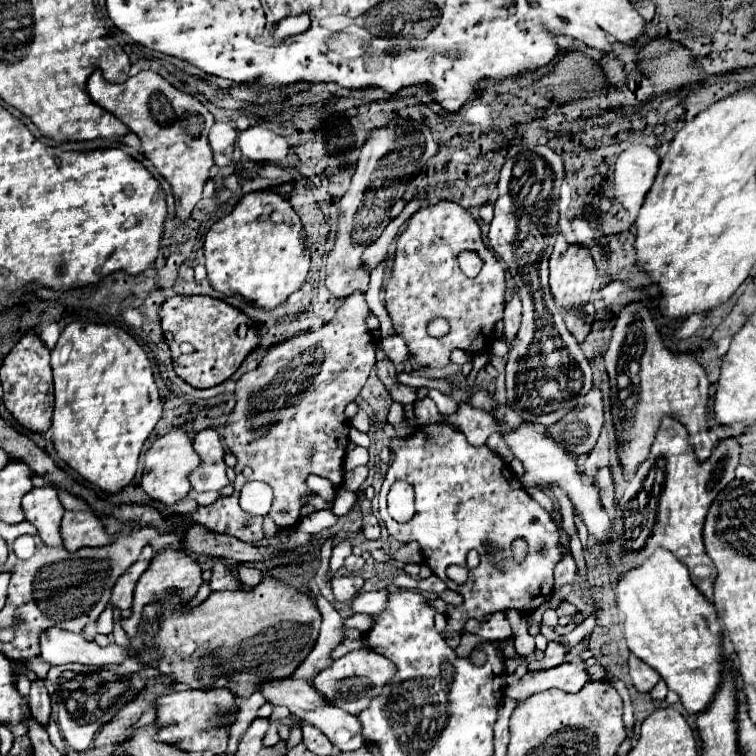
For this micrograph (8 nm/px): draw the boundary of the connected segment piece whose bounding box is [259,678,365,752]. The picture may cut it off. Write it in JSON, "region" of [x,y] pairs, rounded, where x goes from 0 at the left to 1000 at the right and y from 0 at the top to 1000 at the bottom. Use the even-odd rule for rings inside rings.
{"region":[[[374,897],[374,899],[351,899],[343,905],[343,915],[351,921],[351,926],[361,934],[380,934],[382,942],[388,947],[401,950],[403,955],[414,958],[417,963],[422,963],[433,979],[448,989],[451,995],[464,995],[464,992],[475,992],[480,989],[480,974],[478,974],[478,958],[472,952],[472,947],[454,942],[451,937],[443,937],[440,931],[433,931],[433,926],[427,926],[427,921],[422,915],[417,915],[417,910],[411,910],[411,902],[406,899],[388,899],[388,897]]]}

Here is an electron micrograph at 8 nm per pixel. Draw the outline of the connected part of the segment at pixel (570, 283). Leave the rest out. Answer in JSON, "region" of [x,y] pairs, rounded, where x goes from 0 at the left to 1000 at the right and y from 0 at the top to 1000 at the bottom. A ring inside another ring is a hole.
{"region":[[[737,312],[729,344],[726,344],[726,381],[734,394],[734,399],[750,413],[750,410],[766,410],[782,397],[782,386],[790,370],[790,352],[782,341],[782,333],[771,325],[755,325],[745,317],[745,312]]]}

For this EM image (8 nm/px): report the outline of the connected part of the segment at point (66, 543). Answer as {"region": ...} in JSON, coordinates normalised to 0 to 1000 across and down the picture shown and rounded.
{"region":[[[86,677],[81,688],[83,725],[102,730],[112,722],[139,722],[147,717],[134,688],[123,677]]]}

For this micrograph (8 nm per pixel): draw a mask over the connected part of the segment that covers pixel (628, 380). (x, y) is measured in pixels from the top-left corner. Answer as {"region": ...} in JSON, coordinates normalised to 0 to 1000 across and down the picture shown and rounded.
{"region":[[[840,399],[824,407],[811,434],[811,447],[800,468],[800,484],[808,508],[808,548],[816,571],[816,601],[827,635],[832,635],[848,611],[856,608],[874,556],[888,550],[898,556],[914,579],[922,611],[938,608],[946,585],[933,579],[935,566],[935,516],[938,503],[917,468],[890,468],[880,460],[858,410]]]}

